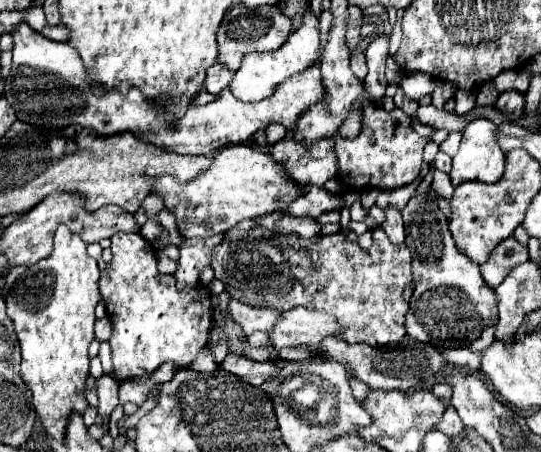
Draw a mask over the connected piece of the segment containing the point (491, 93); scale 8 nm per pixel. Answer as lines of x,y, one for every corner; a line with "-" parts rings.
486,82
476,91
476,103
474,107
493,106
499,97
499,93
493,82

